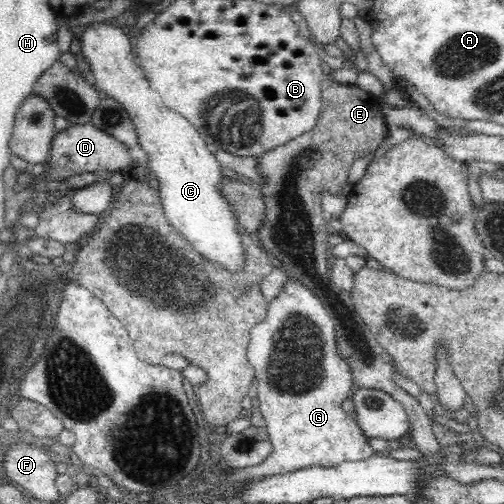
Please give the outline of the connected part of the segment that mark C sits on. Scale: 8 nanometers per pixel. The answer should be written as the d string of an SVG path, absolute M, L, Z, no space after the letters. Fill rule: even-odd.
M104 23L90 24L80 38L82 43L82 55L84 57L84 70L91 81L96 81L96 89L102 95L112 98L122 105L133 120L137 128L138 142L142 150L150 156L150 170L160 180L161 203L163 214L167 222L175 228L195 248L205 260L217 263L218 267L227 268L231 272L237 272L244 266L244 249L240 246L240 234L238 234L238 220L234 217L232 208L228 202L218 194L218 184L224 180L217 158L209 150L206 141L198 134L197 128L179 112L170 110L164 106L159 95L152 90L143 68L138 65L138 59L133 50L132 39L117 26Z

